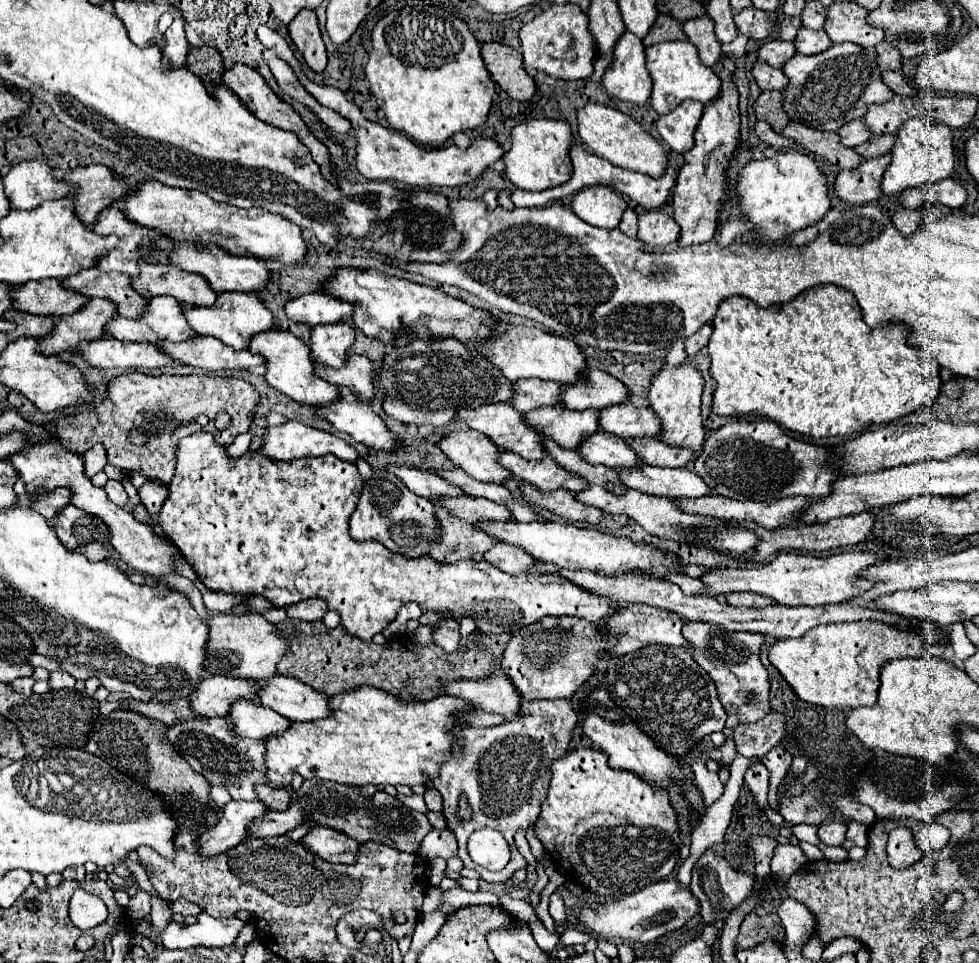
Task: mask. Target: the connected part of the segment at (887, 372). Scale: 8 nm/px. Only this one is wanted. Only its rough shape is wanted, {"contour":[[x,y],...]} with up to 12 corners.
{"contour":[[844,288],[720,302],[712,410],[812,438],[940,396]]}

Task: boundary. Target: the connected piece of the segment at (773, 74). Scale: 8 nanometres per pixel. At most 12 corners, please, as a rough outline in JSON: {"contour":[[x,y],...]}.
{"contour":[[756,62],[752,76],[760,90],[784,90],[788,78],[766,62]]}

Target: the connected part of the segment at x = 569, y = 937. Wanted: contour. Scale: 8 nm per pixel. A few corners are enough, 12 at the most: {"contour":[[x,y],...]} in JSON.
{"contour":[[566,928],[562,946],[586,944],[592,936],[575,928]]}

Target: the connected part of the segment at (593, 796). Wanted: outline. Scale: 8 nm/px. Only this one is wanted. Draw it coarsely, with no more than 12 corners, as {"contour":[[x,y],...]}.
{"contour":[[574,748],[534,834],[598,896],[672,874],[666,790]]}

